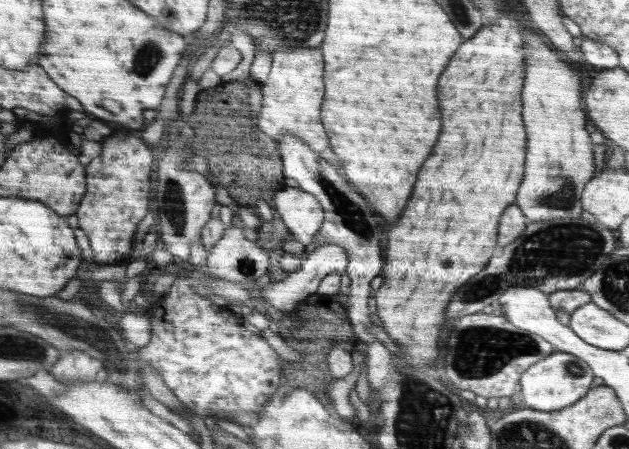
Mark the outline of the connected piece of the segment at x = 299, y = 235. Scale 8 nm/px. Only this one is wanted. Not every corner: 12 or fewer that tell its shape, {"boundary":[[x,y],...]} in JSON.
{"boundary":[[300,187],[274,194],[274,213],[295,242],[316,240],[326,213]]}

